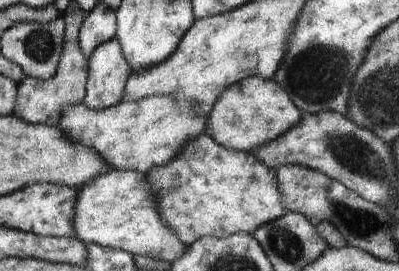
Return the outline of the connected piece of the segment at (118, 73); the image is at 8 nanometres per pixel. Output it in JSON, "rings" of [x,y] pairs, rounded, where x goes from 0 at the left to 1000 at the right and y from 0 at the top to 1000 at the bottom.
{"rings":[[[293,140],[241,170],[221,214],[221,310],[208,384],[233,406],[301,384],[331,266]]]}

